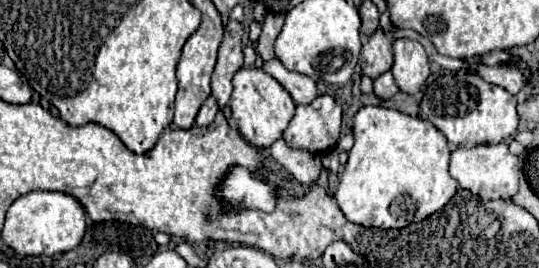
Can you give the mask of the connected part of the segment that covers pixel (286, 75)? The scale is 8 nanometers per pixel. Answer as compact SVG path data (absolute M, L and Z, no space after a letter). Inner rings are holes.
M278 58L266 60L262 64L262 70L268 72L270 76L274 76L288 90L288 94L294 98L296 104L312 102L312 98L316 98L316 94L318 94L316 82L312 78L308 78L308 76L304 76L300 72L286 70Z

